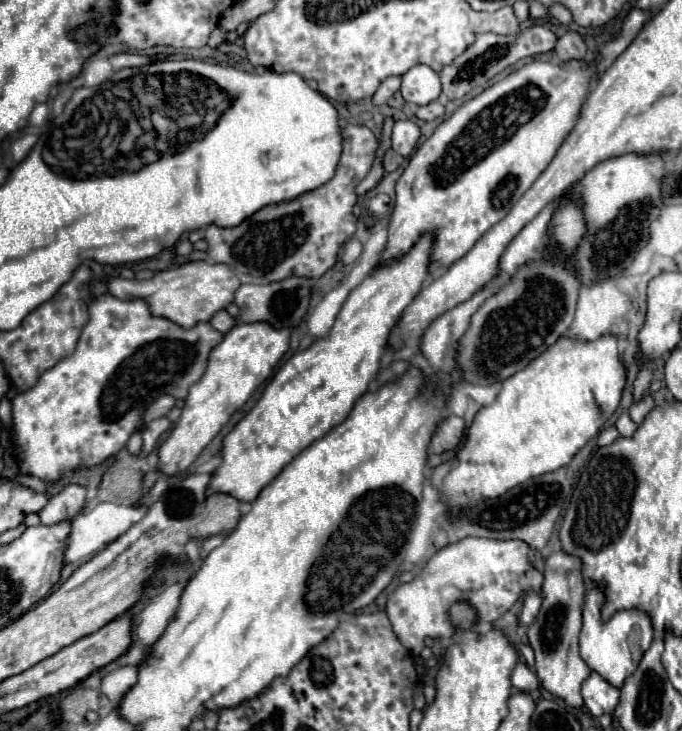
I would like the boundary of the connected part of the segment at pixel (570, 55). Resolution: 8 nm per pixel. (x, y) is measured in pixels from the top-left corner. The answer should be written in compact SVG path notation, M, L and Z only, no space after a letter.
M567 31L555 45L557 61L583 61L587 57L587 45L575 31Z

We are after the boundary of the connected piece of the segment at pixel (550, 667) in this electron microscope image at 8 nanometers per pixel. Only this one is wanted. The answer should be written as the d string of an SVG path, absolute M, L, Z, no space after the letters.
M563 551L553 553L545 563L545 581L541 589L541 609L533 625L527 629L529 645L535 651L535 673L543 689L553 697L565 701L573 709L583 707L581 685L589 677L591 669L579 655L579 633L583 627L583 603L585 603L585 583L579 571L579 559L565 555Z

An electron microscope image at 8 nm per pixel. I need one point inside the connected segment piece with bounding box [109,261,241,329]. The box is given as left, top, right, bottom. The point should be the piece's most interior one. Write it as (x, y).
(194, 292)

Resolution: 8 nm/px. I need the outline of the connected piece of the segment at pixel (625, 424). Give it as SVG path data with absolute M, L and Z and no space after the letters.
M623 413L619 419L617 419L617 429L623 437L631 437L635 431L637 431L637 423L629 417L629 413Z

